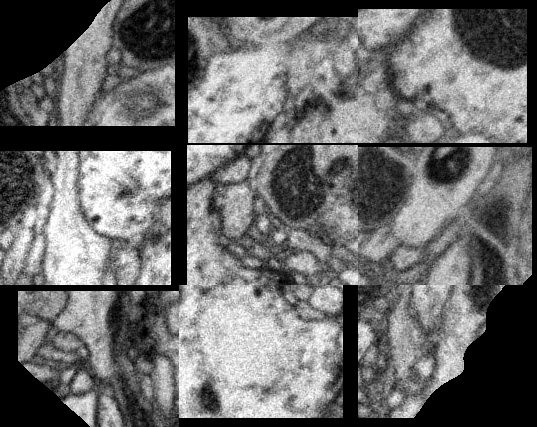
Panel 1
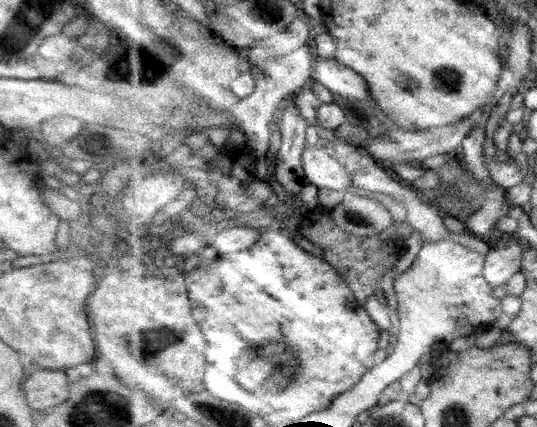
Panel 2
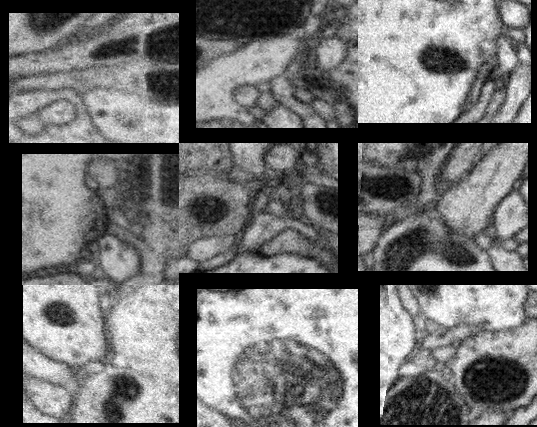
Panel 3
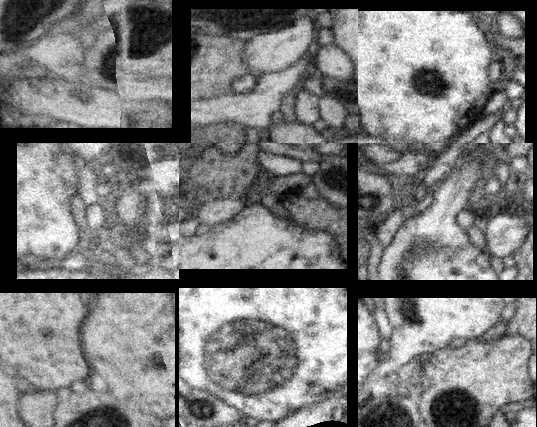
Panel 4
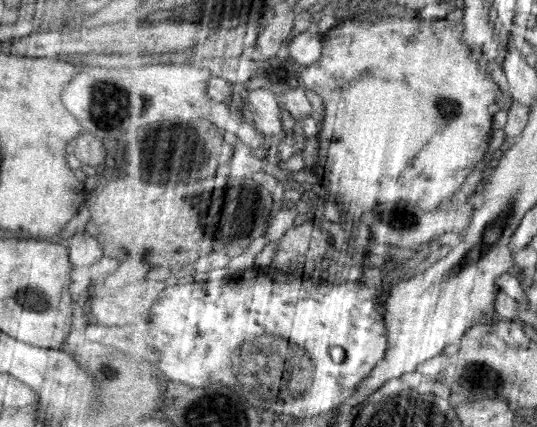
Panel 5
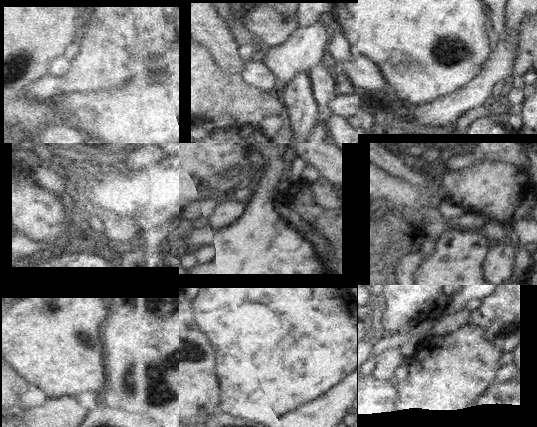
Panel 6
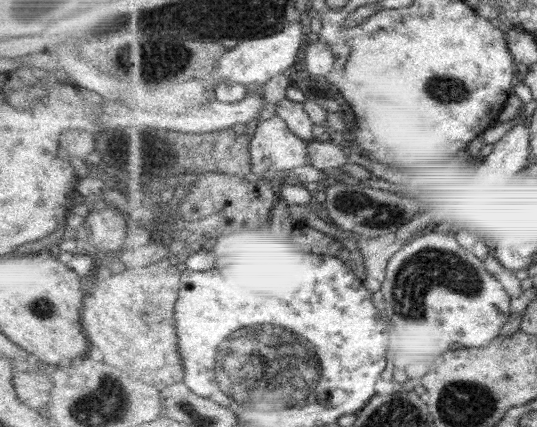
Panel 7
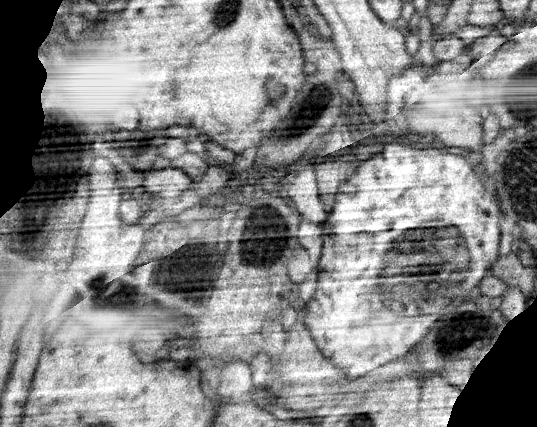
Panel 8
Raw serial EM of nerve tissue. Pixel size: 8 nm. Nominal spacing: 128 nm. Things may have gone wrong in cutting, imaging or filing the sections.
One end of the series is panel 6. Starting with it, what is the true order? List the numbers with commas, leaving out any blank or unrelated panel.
6, 2, 4, 7, 3, 8, 5, 1

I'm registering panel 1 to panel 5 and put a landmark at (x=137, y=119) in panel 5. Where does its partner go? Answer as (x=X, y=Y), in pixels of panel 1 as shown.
(x=421, y=181)

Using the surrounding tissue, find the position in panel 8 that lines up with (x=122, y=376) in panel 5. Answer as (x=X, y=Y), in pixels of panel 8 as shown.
(x=367, y=406)

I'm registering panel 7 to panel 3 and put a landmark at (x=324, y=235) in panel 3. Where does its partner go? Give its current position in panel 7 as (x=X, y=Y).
(x=345, y=235)

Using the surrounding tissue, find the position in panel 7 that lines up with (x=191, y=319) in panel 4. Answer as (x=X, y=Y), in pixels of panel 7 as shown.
(x=206, y=331)

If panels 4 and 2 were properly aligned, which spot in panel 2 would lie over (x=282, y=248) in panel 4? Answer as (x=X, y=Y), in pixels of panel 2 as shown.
(x=297, y=278)

